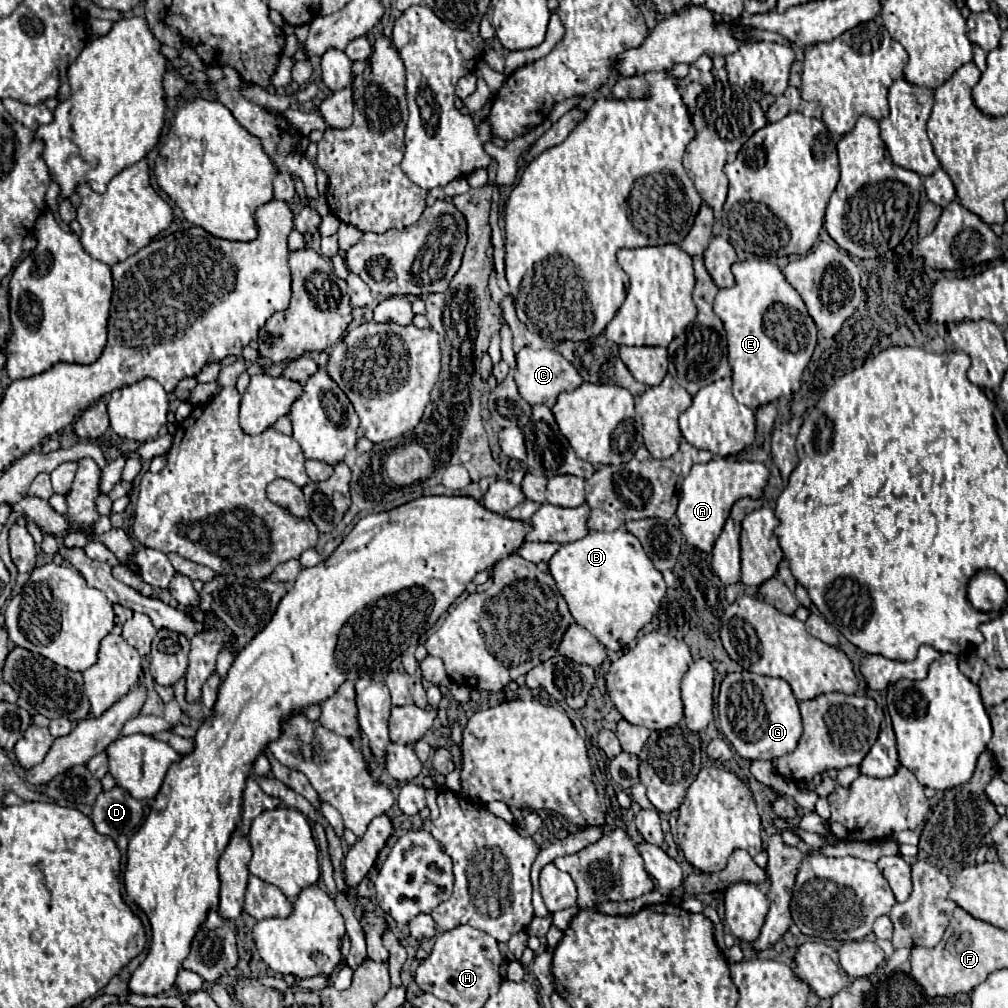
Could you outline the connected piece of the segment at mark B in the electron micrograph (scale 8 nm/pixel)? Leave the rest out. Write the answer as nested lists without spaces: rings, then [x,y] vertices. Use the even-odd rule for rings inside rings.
[[[618,528],[614,532],[588,532],[582,540],[562,544],[560,550],[550,558],[548,570],[556,582],[556,588],[564,596],[572,618],[580,626],[590,630],[598,638],[598,642],[602,642],[606,650],[612,652],[622,650],[636,638],[642,626],[646,626],[652,620],[654,612],[660,606],[660,600],[666,594],[666,582],[662,574],[652,566],[638,538],[630,534],[626,528]]]

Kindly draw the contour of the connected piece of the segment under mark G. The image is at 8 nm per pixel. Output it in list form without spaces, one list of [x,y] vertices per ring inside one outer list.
[[[748,670],[728,674],[718,694],[720,730],[730,746],[746,760],[776,760],[792,752],[802,736],[798,700],[782,678],[760,676]]]

